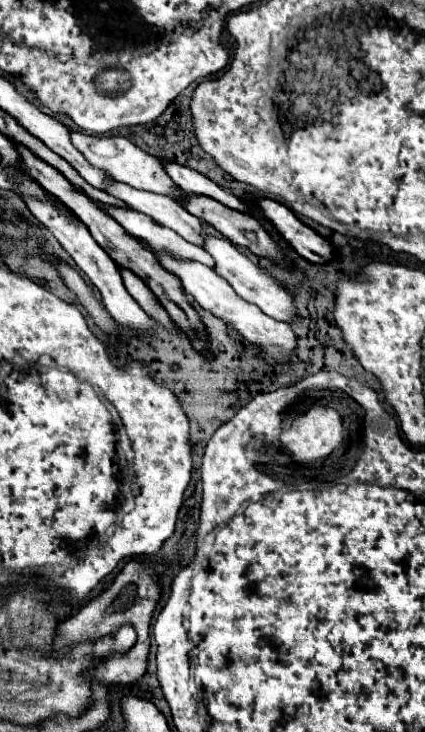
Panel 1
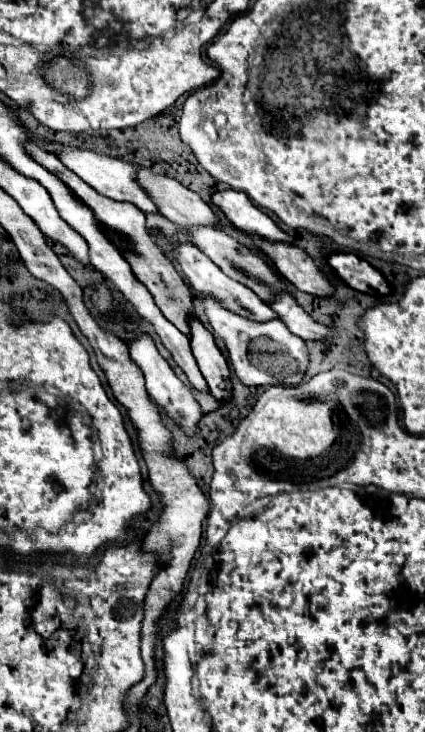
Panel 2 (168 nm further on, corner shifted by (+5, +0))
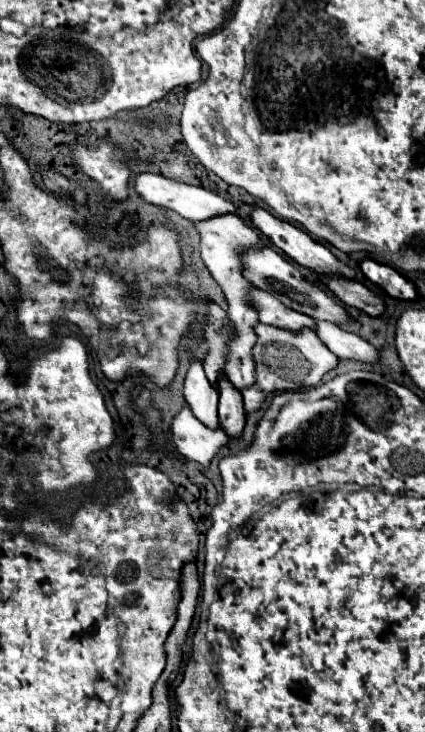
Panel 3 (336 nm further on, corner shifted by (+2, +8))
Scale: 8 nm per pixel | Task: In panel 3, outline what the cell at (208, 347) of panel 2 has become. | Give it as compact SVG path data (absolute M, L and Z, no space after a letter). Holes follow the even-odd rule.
M225 378L219 386L219 426L225 426L225 434L229 438L241 436L245 428L245 410L241 394Z

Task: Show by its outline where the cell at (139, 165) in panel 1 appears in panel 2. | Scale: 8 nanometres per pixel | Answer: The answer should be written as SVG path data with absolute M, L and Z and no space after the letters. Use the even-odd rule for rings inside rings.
M142 164L136 166L136 180L140 188L158 204L158 212L180 228L190 228L194 224L212 226L218 222L212 208L192 190L182 186L178 180L164 174L156 174Z

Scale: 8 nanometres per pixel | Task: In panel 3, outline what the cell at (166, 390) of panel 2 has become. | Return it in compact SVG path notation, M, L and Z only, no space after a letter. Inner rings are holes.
M183 406L173 420L173 442L185 460L195 462L201 468L209 468L211 460L221 452L223 446L227 446L229 438L221 428L209 430L203 426L193 416L189 406Z

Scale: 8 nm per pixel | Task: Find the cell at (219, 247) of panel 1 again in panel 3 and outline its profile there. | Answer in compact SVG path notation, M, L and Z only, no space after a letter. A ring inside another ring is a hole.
M317 322L317 336L339 358L351 358L365 364L379 362L379 352L369 342L365 342L357 334L341 330L331 322Z

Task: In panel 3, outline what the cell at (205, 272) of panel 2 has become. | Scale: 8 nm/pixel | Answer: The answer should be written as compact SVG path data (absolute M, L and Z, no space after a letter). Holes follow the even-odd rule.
M253 290L253 308L257 310L263 324L285 328L289 332L301 332L305 328L313 330L313 318L287 308L285 304L281 304L281 300L269 296L269 292Z

